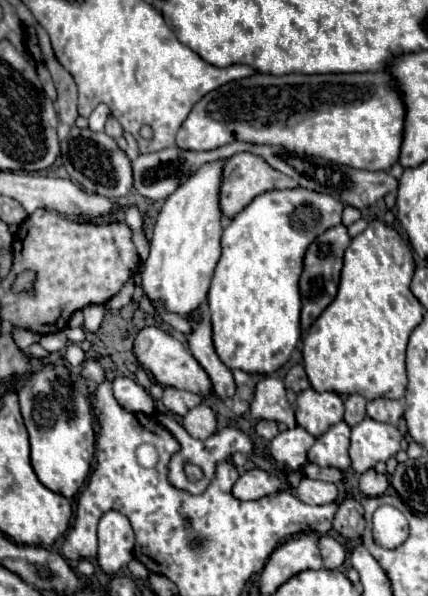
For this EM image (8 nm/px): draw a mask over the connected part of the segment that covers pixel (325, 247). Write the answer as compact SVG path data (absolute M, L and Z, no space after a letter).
M336 225L330 227L328 231L324 231L308 249L304 255L304 271L300 277L300 295L302 295L302 315L300 315L300 323L302 329L308 331L308 327L312 325L312 321L332 303L332 299L336 297L338 291L338 281L340 281L340 269L342 269L342 257L346 247L350 245L350 235L346 231L344 225Z

